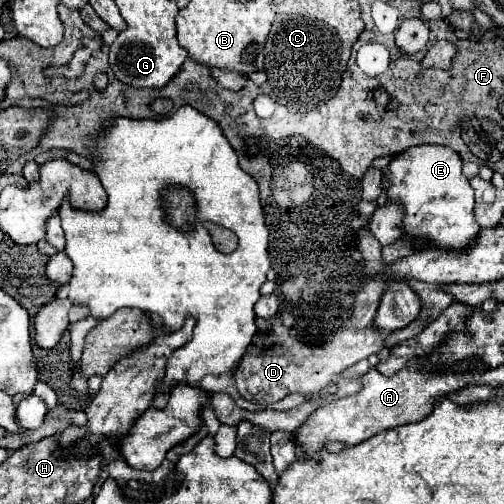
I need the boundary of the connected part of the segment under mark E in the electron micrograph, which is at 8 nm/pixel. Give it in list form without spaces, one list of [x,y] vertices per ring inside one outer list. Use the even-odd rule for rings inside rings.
[[[415,145],[409,147],[401,153],[397,153],[397,157],[393,157],[389,161],[389,165],[385,169],[381,169],[383,173],[383,181],[381,181],[381,189],[387,193],[387,201],[399,201],[405,209],[403,213],[403,235],[411,237],[417,245],[433,245],[437,249],[443,251],[455,251],[455,253],[463,253],[467,251],[481,227],[475,223],[475,215],[473,215],[473,189],[469,187],[467,177],[461,171],[461,157],[449,149],[449,147],[441,147],[441,145]]]

